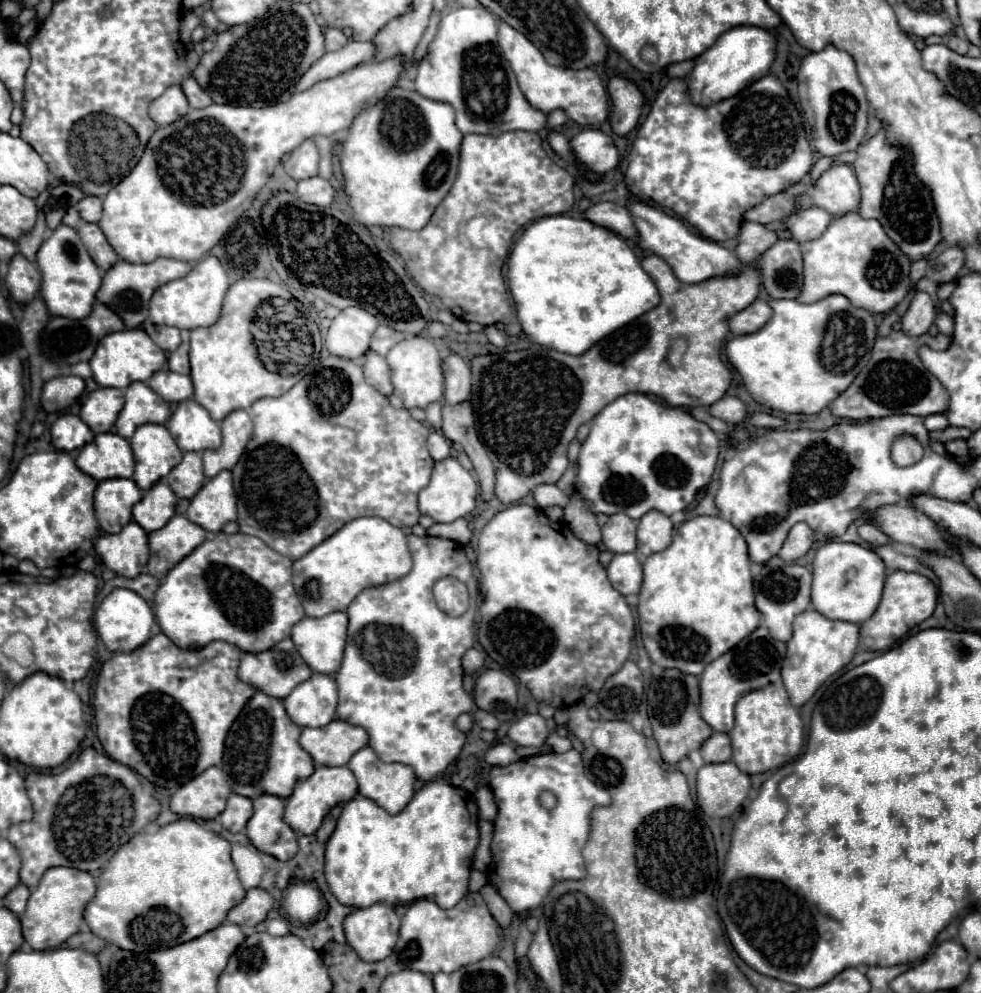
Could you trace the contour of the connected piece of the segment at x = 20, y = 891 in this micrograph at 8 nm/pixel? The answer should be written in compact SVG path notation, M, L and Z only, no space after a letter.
M17 885L15 889L11 889L3 899L1 899L1 903L7 907L7 909L11 909L13 913L23 913L25 911L25 905L27 905L27 899L29 899L29 889L25 887L25 885Z

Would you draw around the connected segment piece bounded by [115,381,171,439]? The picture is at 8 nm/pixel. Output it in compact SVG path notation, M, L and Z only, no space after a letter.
M135 381L125 389L125 405L115 421L117 433L125 439L133 435L133 431L143 423L167 423L171 411L169 403L163 401L147 383Z

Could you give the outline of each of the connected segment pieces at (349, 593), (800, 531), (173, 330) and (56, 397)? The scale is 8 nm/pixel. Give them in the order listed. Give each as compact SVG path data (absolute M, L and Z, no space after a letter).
M359 517L293 561L293 585L305 613L309 617L323 617L333 611L345 611L361 589L405 577L409 569L411 553L405 533L381 517Z
M797 523L789 531L789 535L779 551L779 557L783 561L795 561L795 559L803 557L811 545L813 545L813 531L809 529L807 523Z
M155 325L153 329L155 329L155 333L153 333L151 337L153 337L153 341L155 341L161 349L165 349L165 351L173 351L173 349L179 347L179 343L181 343L181 333L179 333L177 327Z
M75 375L55 377L43 385L41 405L47 413L65 411L75 399L79 399L85 391L85 381Z

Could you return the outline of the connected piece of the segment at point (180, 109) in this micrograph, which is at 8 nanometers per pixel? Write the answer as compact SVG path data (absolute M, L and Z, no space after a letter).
M169 87L159 99L149 105L149 117L157 125L171 125L173 121L189 113L189 101L183 95L181 87Z

